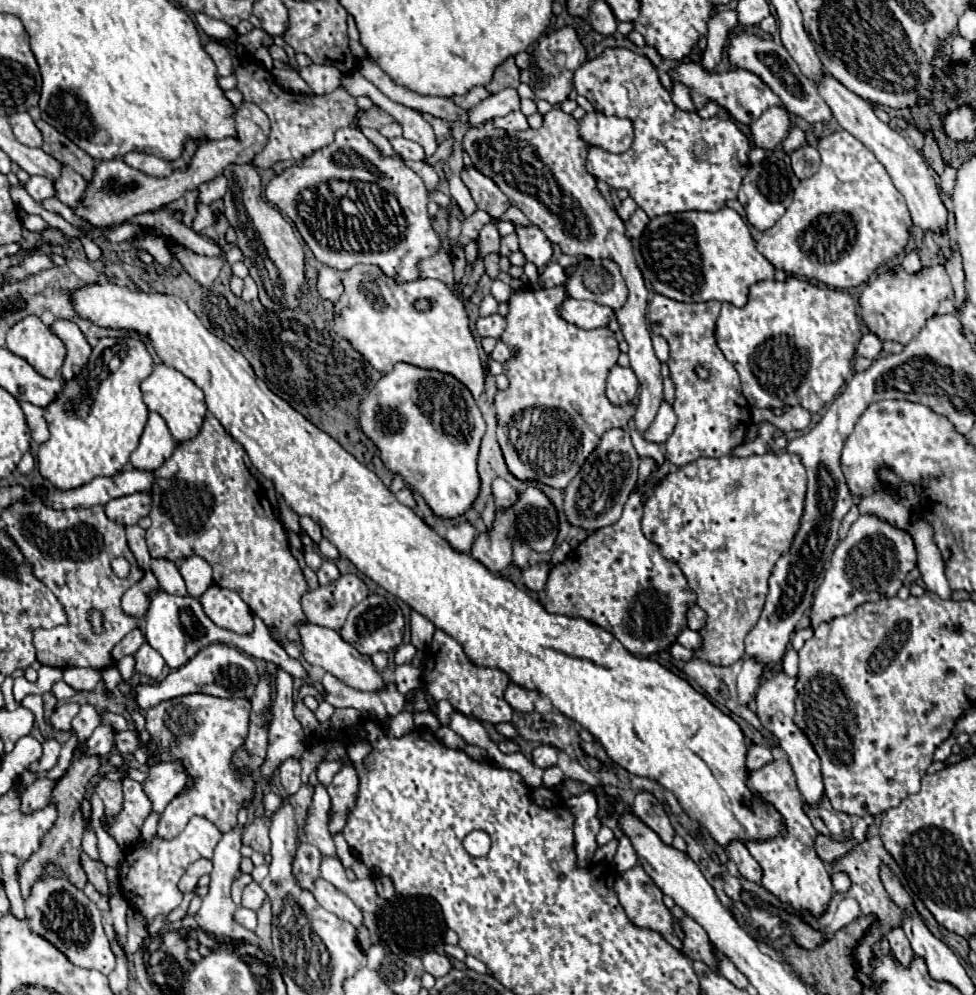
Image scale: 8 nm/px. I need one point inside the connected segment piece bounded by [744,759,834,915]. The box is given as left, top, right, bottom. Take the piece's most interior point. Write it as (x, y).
(790, 869)

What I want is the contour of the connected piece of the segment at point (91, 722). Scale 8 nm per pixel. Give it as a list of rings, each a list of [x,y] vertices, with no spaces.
[[[90,703],[82,705],[80,713],[78,713],[78,715],[74,717],[74,721],[72,721],[72,729],[76,731],[76,735],[78,735],[80,741],[86,739],[86,737],[90,737],[92,731],[94,731],[98,725],[100,725],[100,715],[98,715],[98,711],[96,711]]]

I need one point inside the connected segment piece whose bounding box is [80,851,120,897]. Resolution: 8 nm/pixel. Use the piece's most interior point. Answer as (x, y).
(96, 872)

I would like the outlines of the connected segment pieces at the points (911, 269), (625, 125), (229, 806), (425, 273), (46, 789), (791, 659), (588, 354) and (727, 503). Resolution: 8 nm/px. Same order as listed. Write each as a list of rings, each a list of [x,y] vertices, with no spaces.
[[[914,249],[910,255],[904,257],[902,267],[904,267],[908,273],[918,273],[918,271],[922,269],[922,265],[920,265],[920,257],[918,257],[918,251],[916,251],[916,249]]]
[[[598,111],[586,113],[580,121],[580,135],[588,147],[600,147],[604,151],[620,155],[632,145],[632,123],[622,117],[606,117]]]
[[[204,693],[182,695],[176,699],[162,701],[148,709],[146,713],[146,729],[152,735],[152,749],[156,757],[148,759],[148,765],[156,765],[160,761],[182,759],[188,769],[188,781],[196,779],[190,791],[182,791],[168,803],[164,809],[158,835],[164,839],[176,837],[182,827],[190,821],[190,817],[200,815],[212,821],[222,833],[230,831],[236,825],[236,815],[240,805],[248,805],[254,793],[252,775],[244,775],[242,779],[230,769],[232,749],[242,745],[248,735],[248,717],[250,717],[250,701],[248,699],[220,699]]]
[[[440,249],[438,255],[434,255],[434,257],[430,257],[430,259],[424,259],[424,261],[418,265],[418,269],[420,269],[420,275],[422,275],[422,277],[440,279],[440,281],[444,281],[452,291],[456,291],[456,289],[454,289],[452,263],[450,263],[450,259],[448,259],[446,249]]]
[[[38,779],[22,793],[22,811],[38,811],[50,803],[50,793],[58,781],[56,779]]]
[[[788,649],[784,653],[784,659],[782,659],[782,669],[788,677],[794,677],[798,673],[798,653],[794,649]]]
[[[566,287],[552,289],[518,289],[508,301],[508,327],[502,335],[502,341],[518,351],[518,355],[504,363],[504,373],[510,381],[506,391],[498,391],[494,405],[498,411],[498,443],[502,447],[508,469],[526,481],[538,481],[550,487],[566,489],[566,485],[580,471],[586,457],[594,451],[600,437],[608,429],[622,427],[626,429],[628,421],[634,417],[636,407],[614,407],[606,395],[606,379],[610,367],[616,365],[620,349],[610,329],[580,329],[562,319],[560,307],[568,299]]]
[[[766,453],[766,455],[750,455],[750,457],[722,457],[722,459],[696,459],[694,463],[688,463],[686,467],[680,467],[676,473],[668,473],[652,491],[652,495],[646,499],[644,503],[644,517],[642,517],[642,533],[660,547],[662,555],[668,561],[674,561],[680,571],[684,573],[688,587],[696,593],[696,605],[702,607],[706,611],[706,625],[698,631],[702,637],[702,645],[698,649],[694,649],[694,657],[702,659],[710,665],[718,665],[718,667],[728,667],[736,661],[740,661],[744,657],[744,639],[750,633],[750,629],[754,627],[754,623],[758,623],[758,615],[762,613],[764,601],[766,601],[766,591],[768,591],[768,577],[776,565],[776,561],[790,549],[790,543],[794,541],[794,535],[798,533],[800,527],[800,519],[802,519],[802,511],[804,511],[804,499],[806,499],[806,469],[802,467],[802,459],[798,459],[798,455],[790,455],[790,453],[782,453],[782,455],[774,455],[774,453]]]

